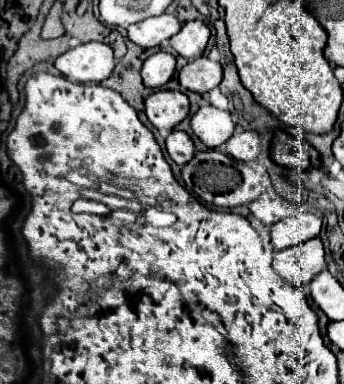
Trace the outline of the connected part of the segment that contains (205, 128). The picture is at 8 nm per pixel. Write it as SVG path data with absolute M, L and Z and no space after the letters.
M201 104L191 118L193 134L207 148L219 148L221 144L225 144L231 138L233 128L235 128L235 122L231 120L231 114L217 110L211 104Z

